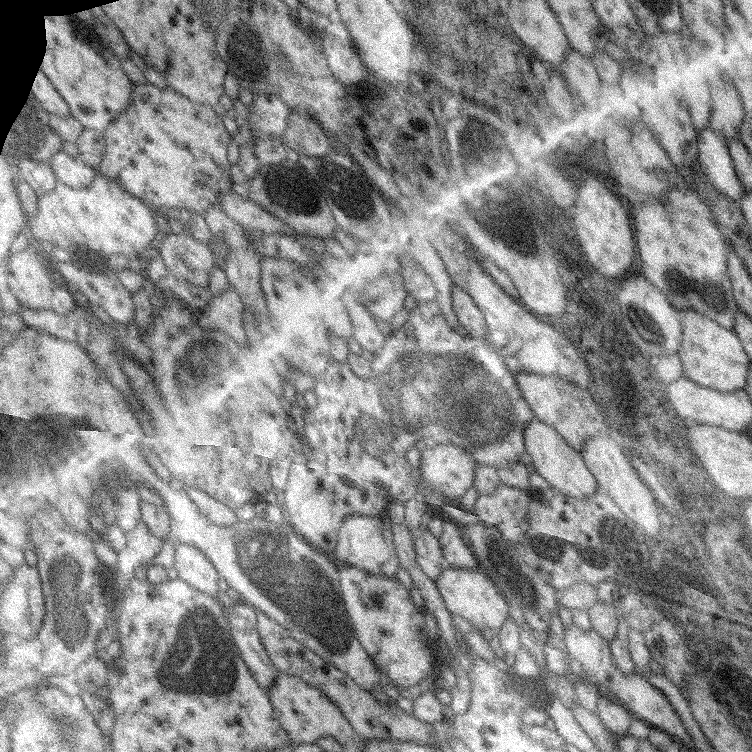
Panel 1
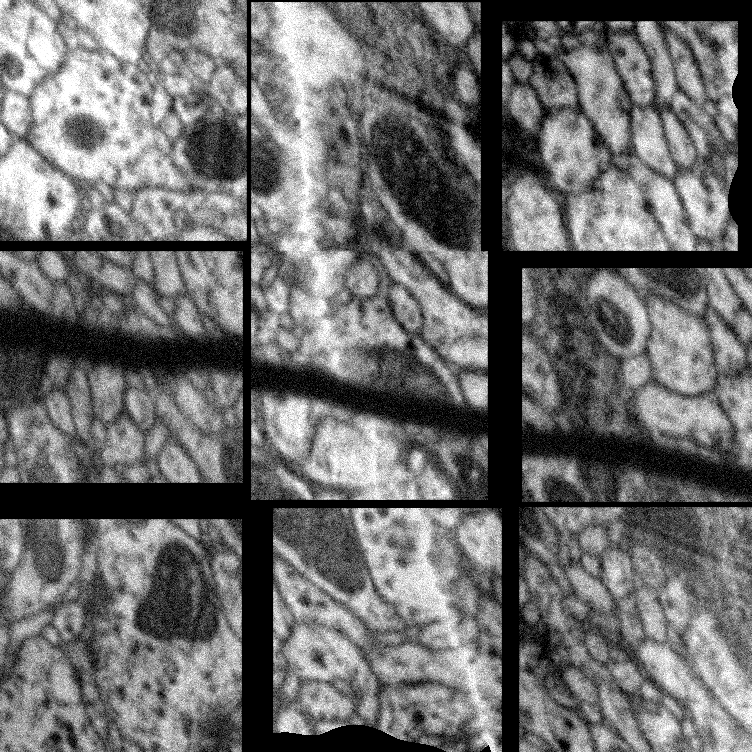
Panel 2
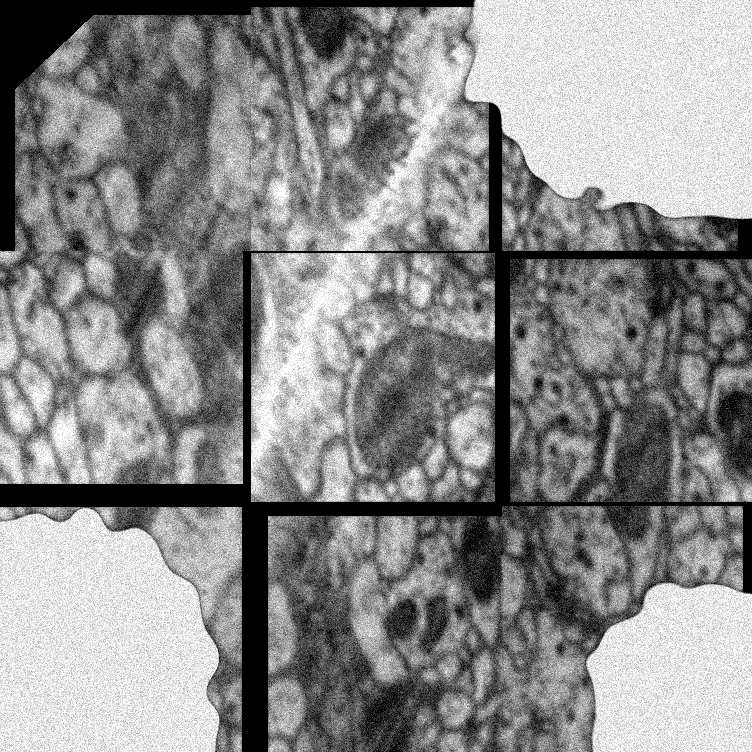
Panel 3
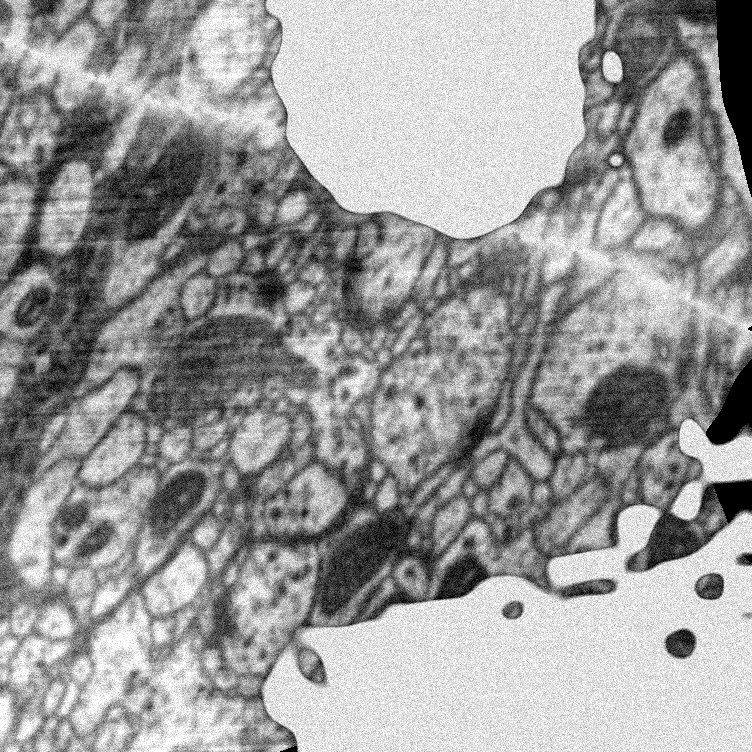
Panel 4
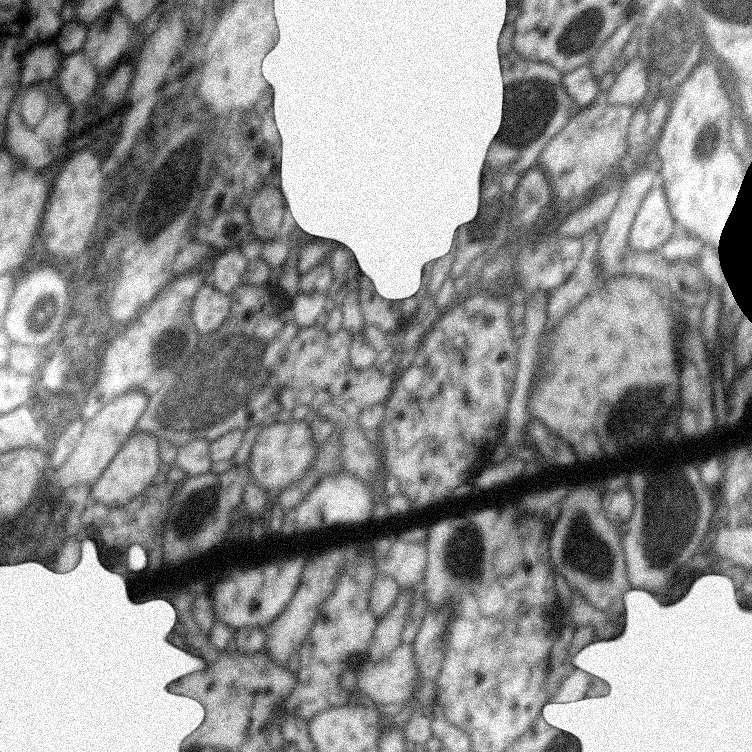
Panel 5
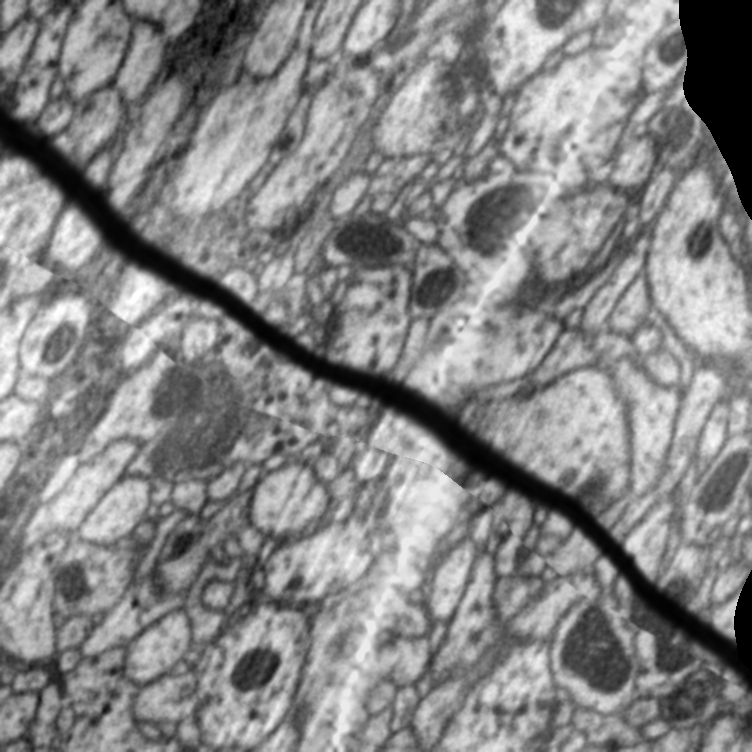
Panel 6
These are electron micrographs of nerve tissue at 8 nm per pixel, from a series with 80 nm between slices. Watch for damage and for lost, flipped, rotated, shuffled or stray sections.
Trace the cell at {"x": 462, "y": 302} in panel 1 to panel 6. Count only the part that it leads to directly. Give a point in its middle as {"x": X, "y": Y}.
{"x": 199, "y": 337}

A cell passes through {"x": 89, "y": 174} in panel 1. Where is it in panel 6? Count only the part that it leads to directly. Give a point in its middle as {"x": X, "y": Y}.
{"x": 635, "y": 167}

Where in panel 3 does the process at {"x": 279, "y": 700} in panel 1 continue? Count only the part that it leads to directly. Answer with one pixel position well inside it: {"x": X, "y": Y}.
{"x": 694, "y": 564}

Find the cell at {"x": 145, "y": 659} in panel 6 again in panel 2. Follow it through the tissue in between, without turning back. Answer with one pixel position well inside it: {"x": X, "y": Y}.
{"x": 483, "y": 537}

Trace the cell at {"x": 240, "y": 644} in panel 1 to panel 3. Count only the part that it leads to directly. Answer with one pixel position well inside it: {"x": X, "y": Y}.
{"x": 701, "y": 449}

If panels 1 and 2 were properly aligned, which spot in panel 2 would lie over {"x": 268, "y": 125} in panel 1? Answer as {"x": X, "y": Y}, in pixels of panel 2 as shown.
{"x": 191, "y": 77}

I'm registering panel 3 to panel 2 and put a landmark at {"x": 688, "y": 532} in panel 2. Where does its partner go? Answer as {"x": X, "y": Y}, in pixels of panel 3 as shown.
{"x": 378, "y": 727}

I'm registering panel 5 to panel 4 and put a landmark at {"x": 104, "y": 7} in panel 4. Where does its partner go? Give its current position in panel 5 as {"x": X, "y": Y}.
{"x": 131, "y": 3}

